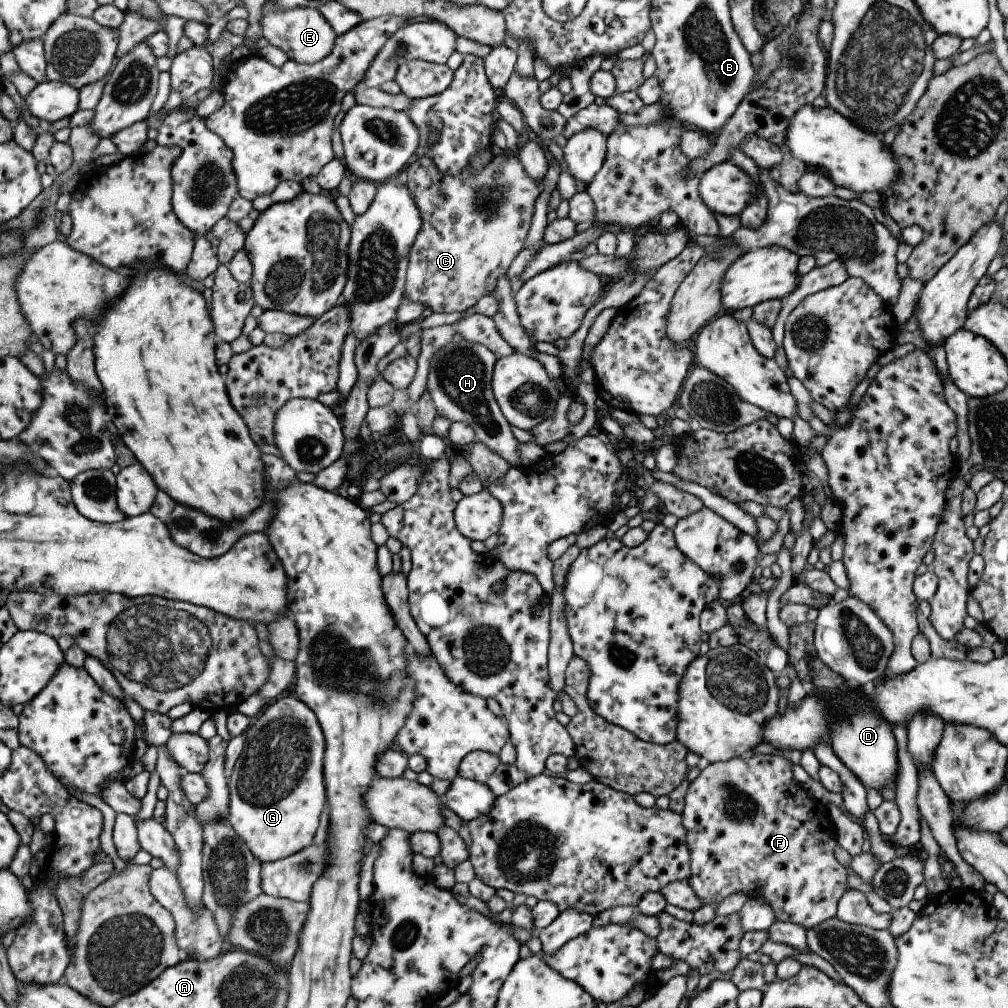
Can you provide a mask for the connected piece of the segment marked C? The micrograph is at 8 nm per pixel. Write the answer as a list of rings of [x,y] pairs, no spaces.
[[[490,148],[492,154],[486,166],[474,169],[468,164],[455,175],[441,173],[429,155],[421,155],[406,170],[406,188],[421,216],[421,225],[408,253],[404,300],[426,306],[427,313],[464,312],[483,296],[490,295],[498,279],[504,277],[512,260],[524,248],[530,228],[534,202],[542,194],[543,185],[528,173],[514,150]]]

